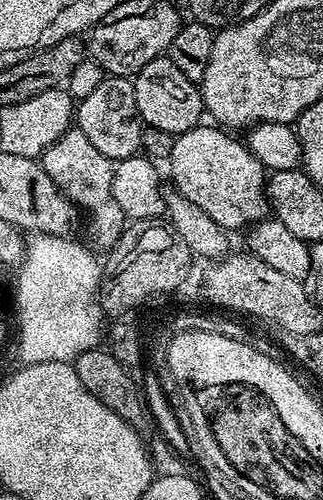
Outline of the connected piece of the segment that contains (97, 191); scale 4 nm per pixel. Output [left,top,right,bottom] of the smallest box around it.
[41,126,125,250]

